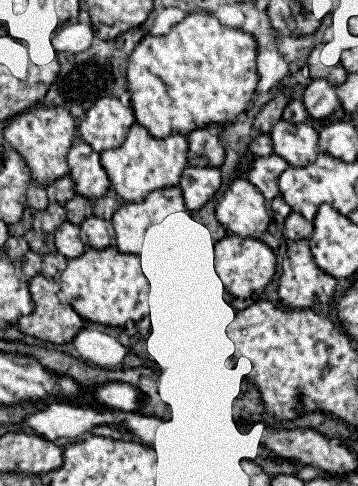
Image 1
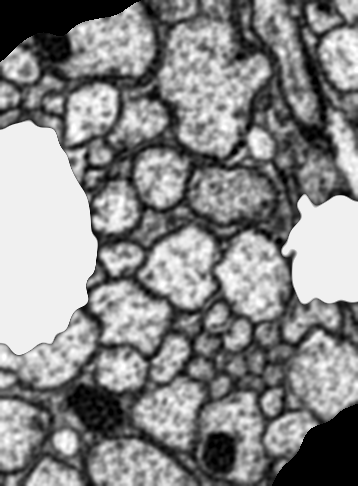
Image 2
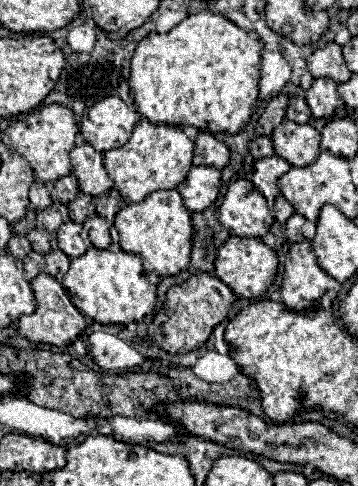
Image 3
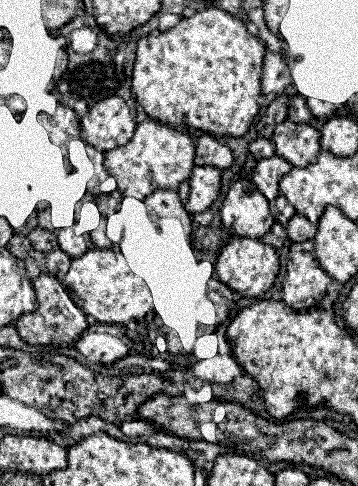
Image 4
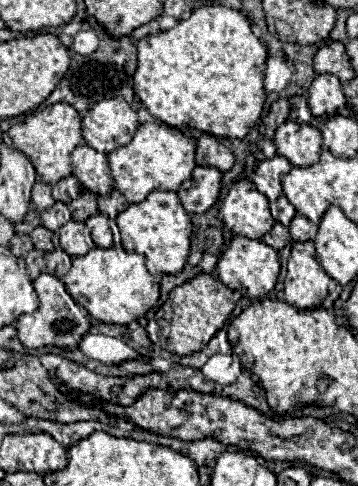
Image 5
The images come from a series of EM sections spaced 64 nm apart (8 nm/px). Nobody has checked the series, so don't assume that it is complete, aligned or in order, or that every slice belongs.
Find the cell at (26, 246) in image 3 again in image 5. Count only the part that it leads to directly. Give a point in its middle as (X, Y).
(21, 246)

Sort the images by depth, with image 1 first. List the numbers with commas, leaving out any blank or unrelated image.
1, 2, 3, 4, 5

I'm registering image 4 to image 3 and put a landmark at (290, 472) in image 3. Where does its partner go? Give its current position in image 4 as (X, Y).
(290, 472)

